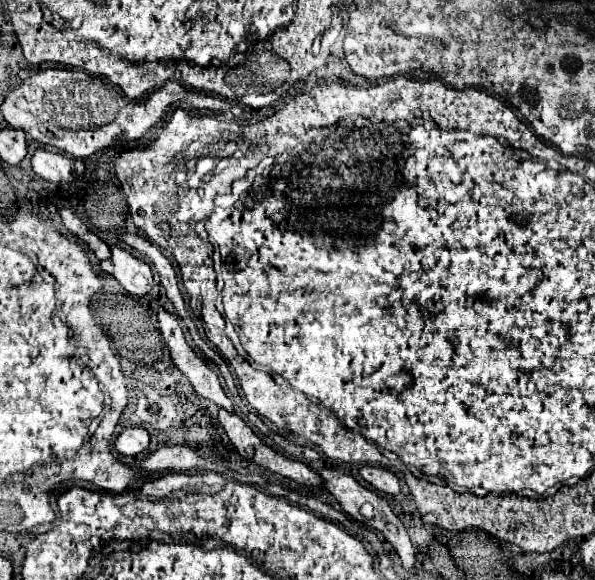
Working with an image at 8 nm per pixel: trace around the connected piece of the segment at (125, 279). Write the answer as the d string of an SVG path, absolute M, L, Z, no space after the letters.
M111 247L111 259L101 263L101 269L113 275L121 287L137 297L145 297L153 289L153 273L147 263L135 259L121 247Z

